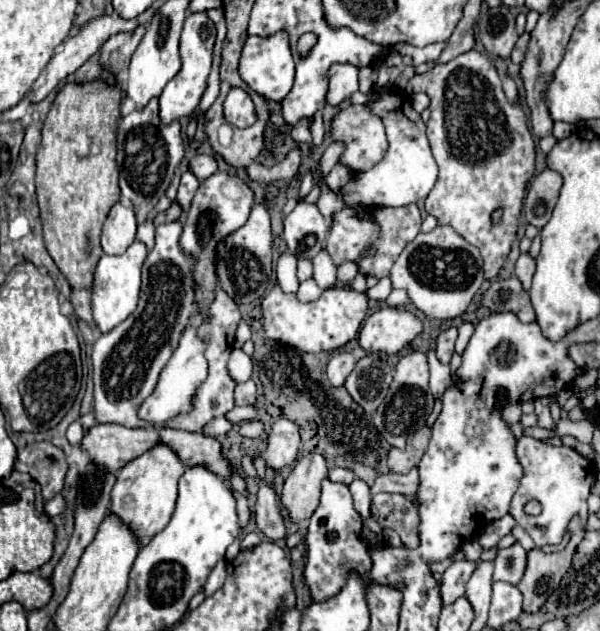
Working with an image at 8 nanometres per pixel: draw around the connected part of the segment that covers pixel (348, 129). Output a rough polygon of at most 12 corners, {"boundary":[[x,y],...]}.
{"boundary":[[363,105],[331,119],[331,139],[345,145],[339,163],[355,175],[387,151],[381,119]]}

